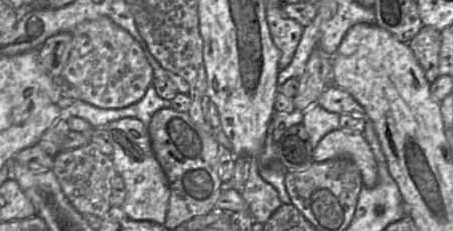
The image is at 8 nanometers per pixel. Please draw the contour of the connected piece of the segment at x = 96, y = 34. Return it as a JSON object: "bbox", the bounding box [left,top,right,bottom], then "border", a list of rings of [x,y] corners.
{"bbox":[60,17,153,109],"border":[[[101,17],[78,24],[71,34],[73,48],[60,76],[76,88],[79,99],[99,108],[111,109],[125,107],[144,95],[146,87],[153,81],[152,68],[140,44],[128,32],[109,18]]]}

